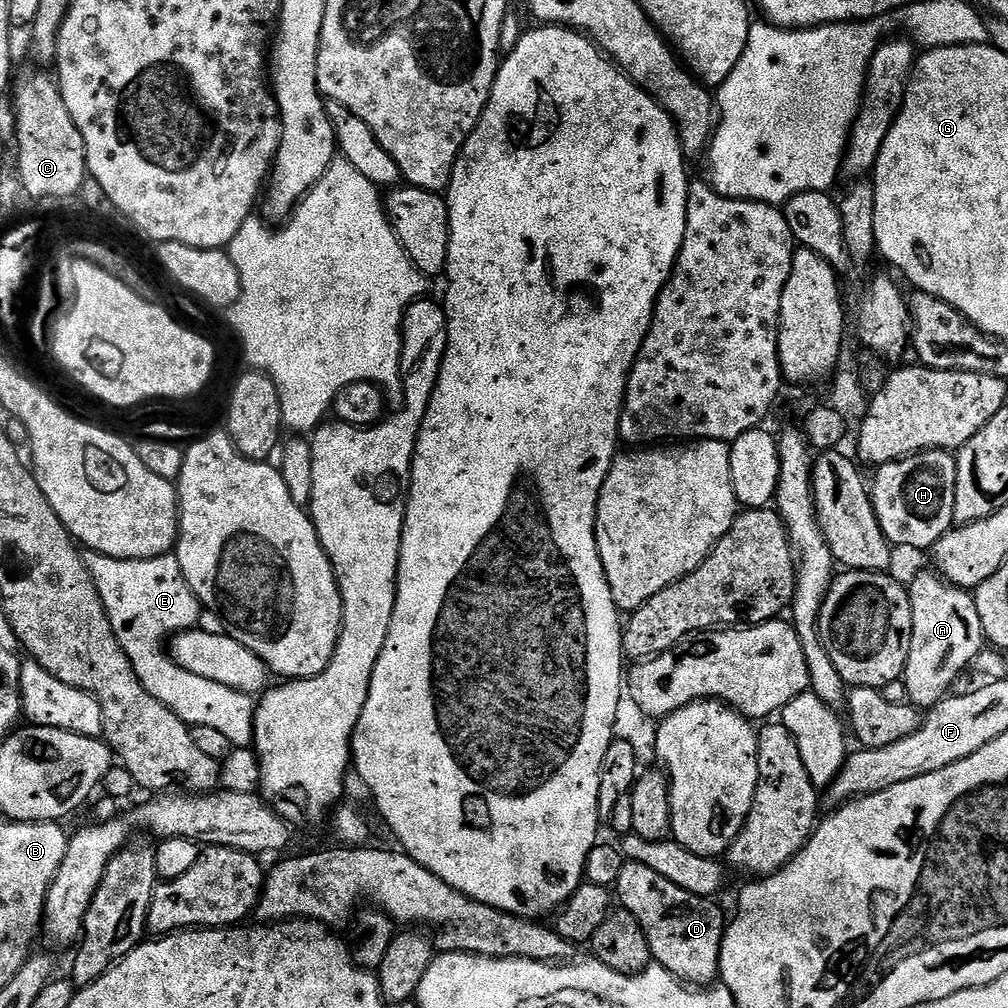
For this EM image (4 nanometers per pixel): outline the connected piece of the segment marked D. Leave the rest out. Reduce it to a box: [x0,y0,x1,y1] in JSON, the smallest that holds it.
[614,862,726,986]

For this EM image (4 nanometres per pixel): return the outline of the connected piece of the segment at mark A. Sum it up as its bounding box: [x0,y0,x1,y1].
[902,575,986,710]

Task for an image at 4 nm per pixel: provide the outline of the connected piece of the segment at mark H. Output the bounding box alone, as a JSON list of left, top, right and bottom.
[870,448,956,549]

